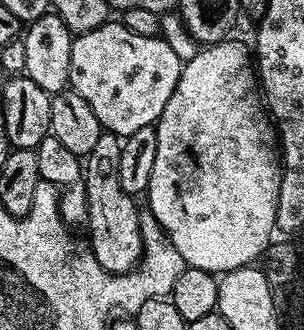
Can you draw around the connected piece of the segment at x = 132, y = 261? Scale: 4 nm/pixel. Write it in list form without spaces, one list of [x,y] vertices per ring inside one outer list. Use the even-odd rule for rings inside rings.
[[[100,133],[97,145],[89,149],[85,157],[85,178],[83,188],[87,191],[87,218],[85,227],[91,230],[89,250],[110,275],[125,275],[134,271],[141,262],[144,254],[143,238],[139,232],[140,208],[135,208],[136,200],[121,189],[121,181],[117,177],[121,169],[121,149],[123,148],[120,136],[110,133]]]

